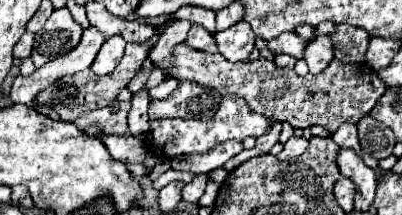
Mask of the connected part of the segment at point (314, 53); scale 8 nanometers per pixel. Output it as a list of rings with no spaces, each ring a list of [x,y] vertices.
[[[318,35],[304,47],[304,61],[308,63],[310,71],[316,75],[324,71],[324,67],[334,59],[332,41],[328,35]]]

